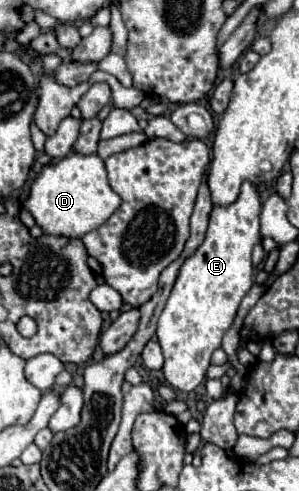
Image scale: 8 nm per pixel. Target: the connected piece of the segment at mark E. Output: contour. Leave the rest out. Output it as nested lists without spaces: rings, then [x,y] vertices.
[[[242,182],[242,192],[236,202],[228,206],[214,206],[210,212],[210,224],[204,242],[196,248],[192,256],[184,260],[184,264],[178,270],[174,288],[170,292],[170,298],[158,318],[158,342],[164,352],[164,378],[166,382],[180,390],[180,392],[192,392],[204,378],[206,370],[210,366],[210,356],[216,348],[222,344],[224,332],[232,326],[234,316],[238,312],[240,300],[246,296],[246,292],[252,288],[252,248],[262,240],[258,230],[258,216],[260,216],[260,194],[252,182]]]

